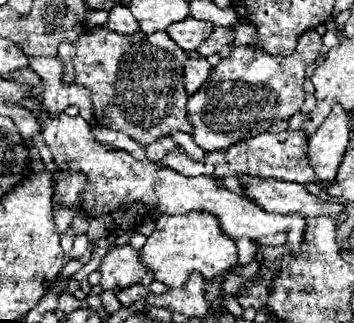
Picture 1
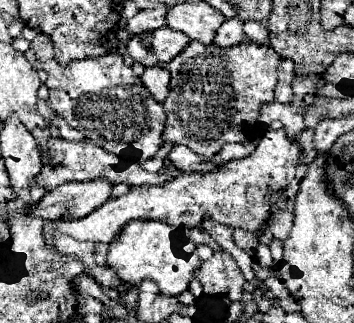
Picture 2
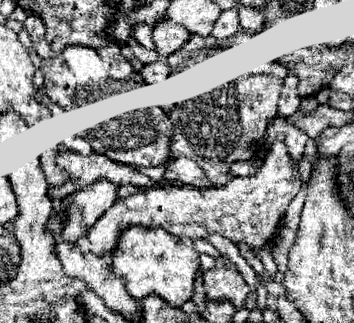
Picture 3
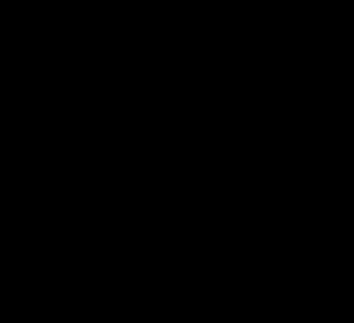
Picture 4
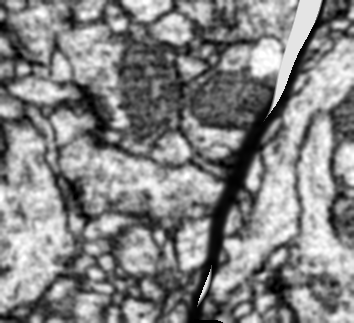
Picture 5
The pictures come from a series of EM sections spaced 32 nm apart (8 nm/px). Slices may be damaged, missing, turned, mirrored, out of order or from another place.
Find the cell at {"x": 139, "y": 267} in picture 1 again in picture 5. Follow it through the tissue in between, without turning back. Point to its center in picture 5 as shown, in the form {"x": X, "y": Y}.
{"x": 138, "y": 254}

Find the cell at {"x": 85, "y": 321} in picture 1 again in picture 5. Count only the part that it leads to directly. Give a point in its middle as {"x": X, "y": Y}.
{"x": 140, "y": 316}

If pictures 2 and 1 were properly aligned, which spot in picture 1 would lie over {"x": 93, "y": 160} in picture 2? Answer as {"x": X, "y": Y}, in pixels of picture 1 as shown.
{"x": 254, "y": 153}

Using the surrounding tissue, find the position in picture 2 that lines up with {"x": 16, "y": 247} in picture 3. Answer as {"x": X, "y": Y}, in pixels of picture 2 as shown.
{"x": 9, "y": 227}

